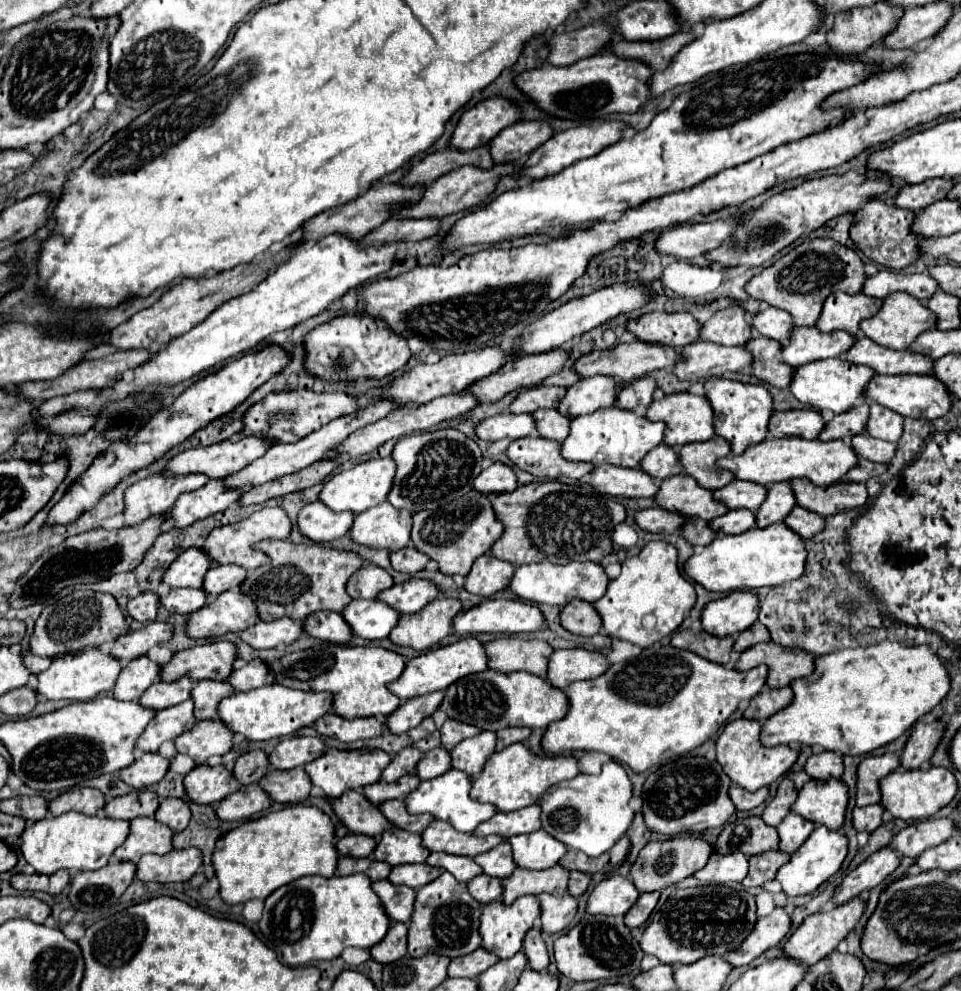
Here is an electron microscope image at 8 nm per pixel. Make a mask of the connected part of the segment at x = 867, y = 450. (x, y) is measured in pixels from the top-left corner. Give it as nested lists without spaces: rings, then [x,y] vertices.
[[[866,432],[852,436],[852,448],[860,458],[868,458],[872,462],[890,462],[892,454],[896,454],[896,442],[884,442],[880,438],[872,438]]]

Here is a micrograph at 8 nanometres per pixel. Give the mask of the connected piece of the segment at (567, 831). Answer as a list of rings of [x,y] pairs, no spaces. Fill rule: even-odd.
[[[606,762],[600,774],[578,774],[572,780],[560,782],[540,798],[542,828],[564,842],[568,848],[600,856],[608,852],[630,828],[634,810],[630,808],[632,782],[620,762]]]

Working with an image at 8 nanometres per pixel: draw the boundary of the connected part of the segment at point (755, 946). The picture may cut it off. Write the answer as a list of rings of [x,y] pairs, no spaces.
[[[774,908],[772,914],[758,918],[754,930],[742,942],[742,946],[732,954],[728,954],[728,962],[732,962],[734,966],[746,966],[768,948],[778,946],[780,940],[788,934],[790,922],[792,918],[788,916],[786,908]]]

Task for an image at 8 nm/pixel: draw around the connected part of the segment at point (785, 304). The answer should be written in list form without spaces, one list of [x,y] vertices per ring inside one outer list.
[[[814,238],[778,258],[770,268],[764,268],[746,284],[746,292],[756,300],[764,300],[770,306],[790,312],[796,326],[814,326],[828,294],[836,290],[856,294],[862,292],[864,282],[864,262],[852,248],[842,246],[832,238]]]

